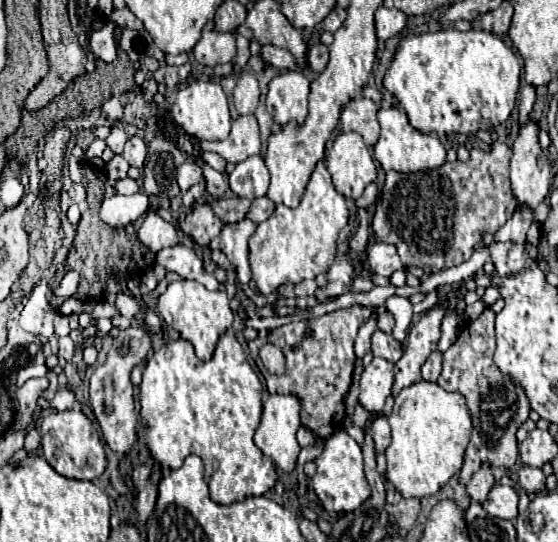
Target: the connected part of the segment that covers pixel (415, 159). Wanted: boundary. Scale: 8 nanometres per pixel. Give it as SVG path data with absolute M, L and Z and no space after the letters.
M392 106L388 110L380 110L378 122L382 126L382 132L380 132L378 142L374 144L374 156L384 170L396 170L402 174L410 174L410 172L440 168L446 162L446 148L442 146L442 142L436 136L414 130L406 114L400 108Z

